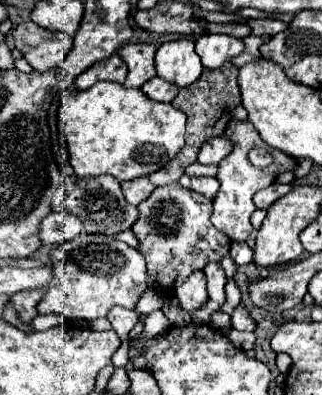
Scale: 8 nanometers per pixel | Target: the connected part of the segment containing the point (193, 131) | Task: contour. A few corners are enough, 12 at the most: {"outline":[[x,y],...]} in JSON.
{"outline":[[238,67],[204,69],[172,105],[186,145],[154,185],[176,183],[202,143],[224,133],[240,105]]}

